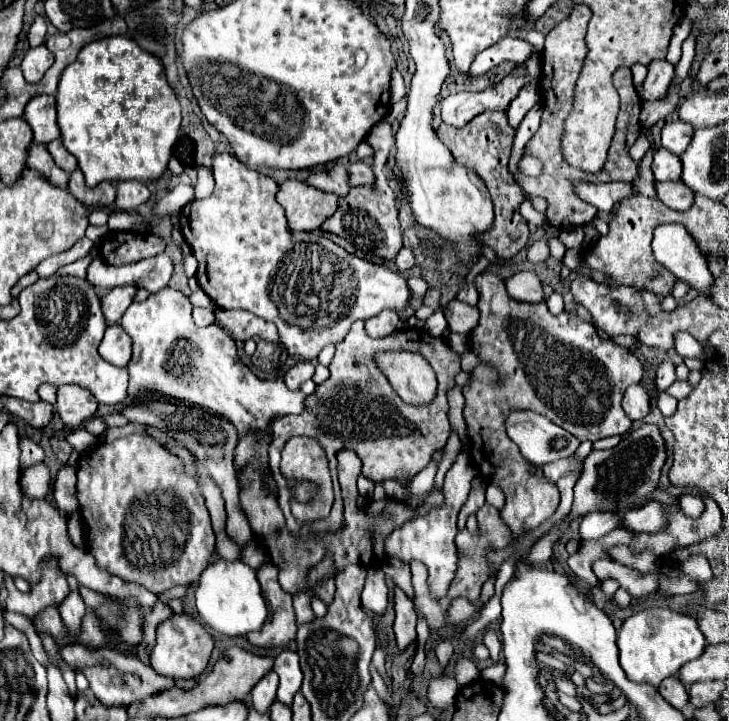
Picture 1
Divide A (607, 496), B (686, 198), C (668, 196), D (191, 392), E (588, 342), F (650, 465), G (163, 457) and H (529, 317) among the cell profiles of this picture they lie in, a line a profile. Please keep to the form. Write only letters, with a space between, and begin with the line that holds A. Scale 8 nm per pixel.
A F
B C
D
E H
G

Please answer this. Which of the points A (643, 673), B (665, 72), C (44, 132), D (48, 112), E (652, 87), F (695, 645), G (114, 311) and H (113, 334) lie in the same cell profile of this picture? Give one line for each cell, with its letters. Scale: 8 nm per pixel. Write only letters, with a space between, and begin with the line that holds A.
A F
B E
C D
G
H

